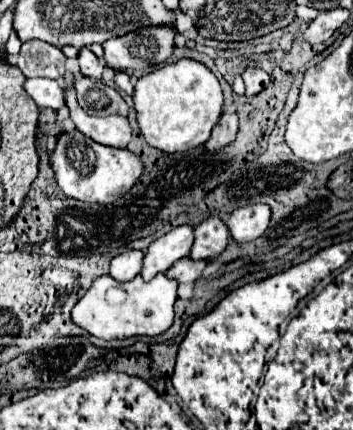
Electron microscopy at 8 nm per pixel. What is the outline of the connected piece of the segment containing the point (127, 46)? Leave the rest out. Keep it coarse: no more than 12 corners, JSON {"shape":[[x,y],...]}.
{"shape":[[173,26],[103,44],[113,70],[149,70],[173,54]]}

